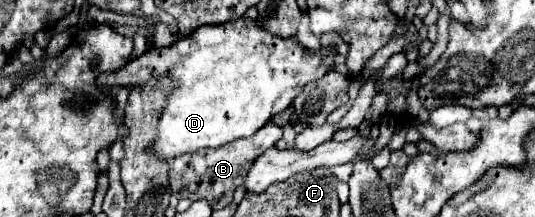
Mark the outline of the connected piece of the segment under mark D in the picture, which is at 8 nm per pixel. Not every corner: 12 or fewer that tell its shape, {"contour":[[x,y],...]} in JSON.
{"contour":[[244,16],[150,48],[98,86],[180,78],[154,154],[252,136],[338,52]]}

